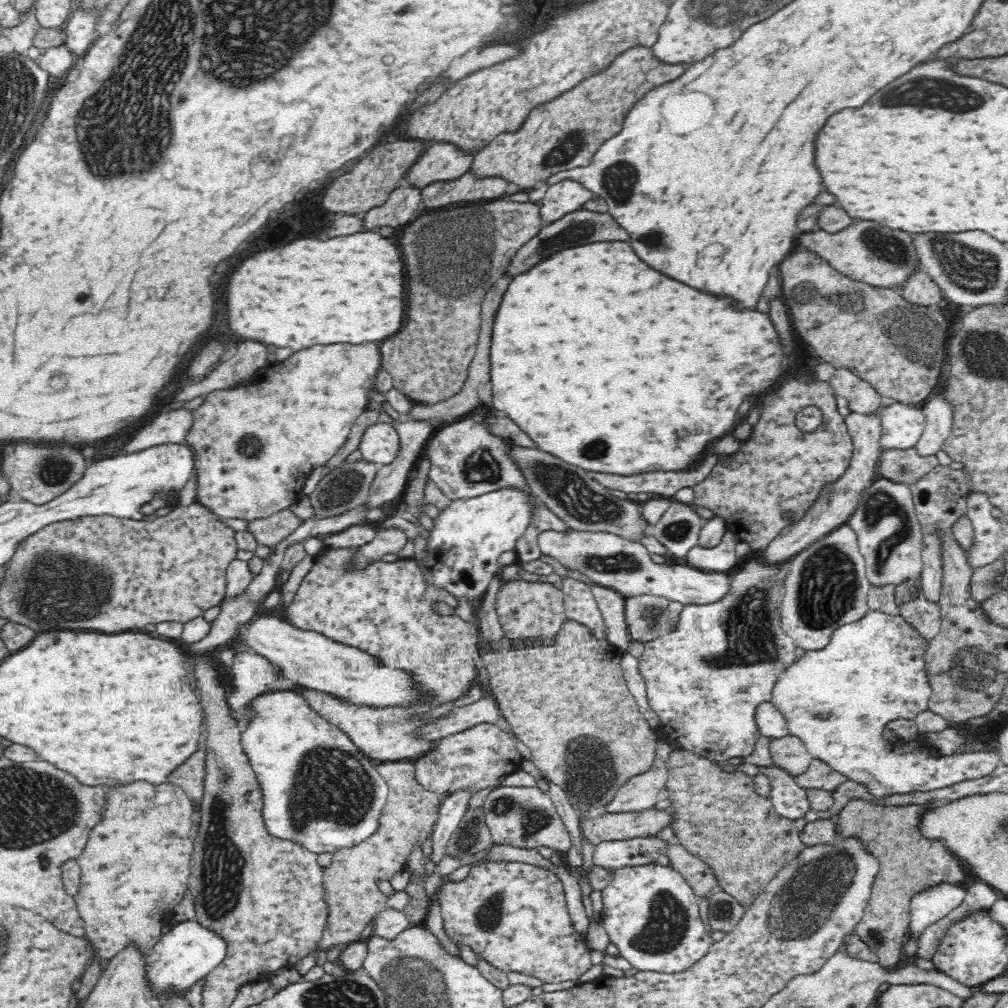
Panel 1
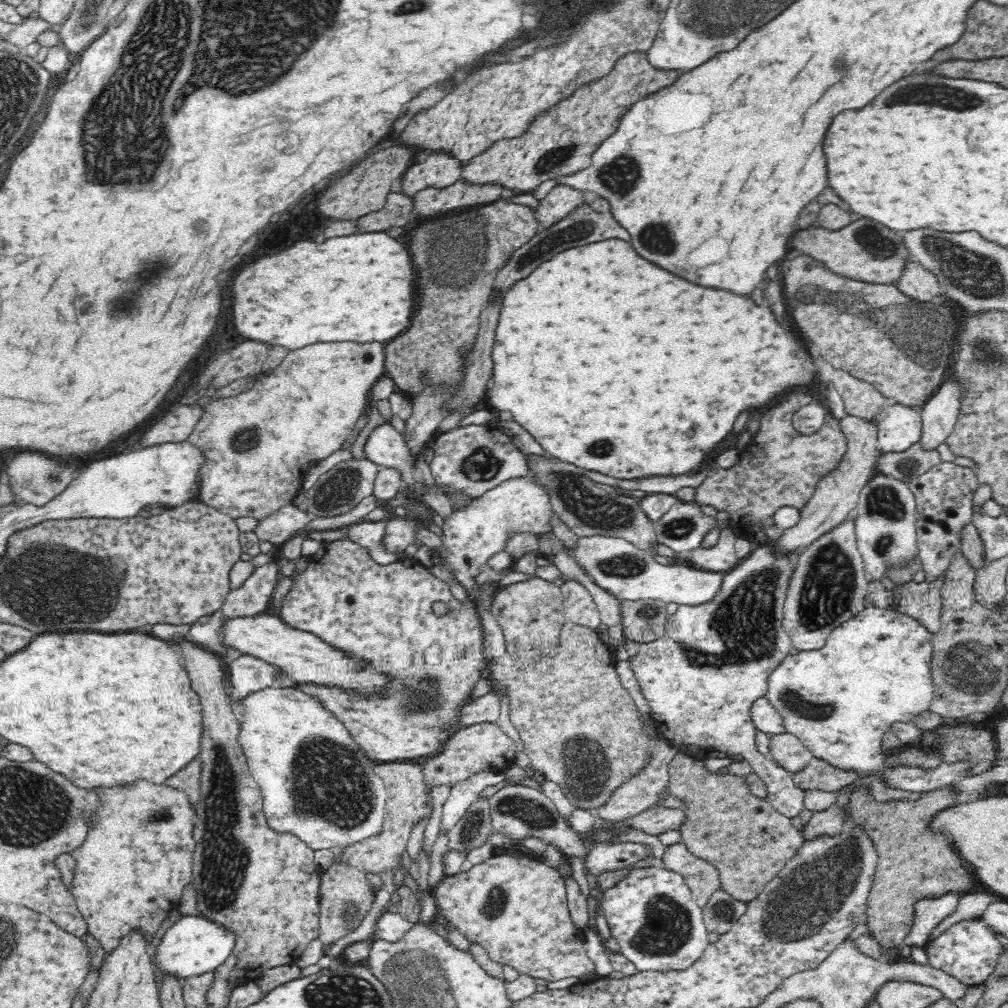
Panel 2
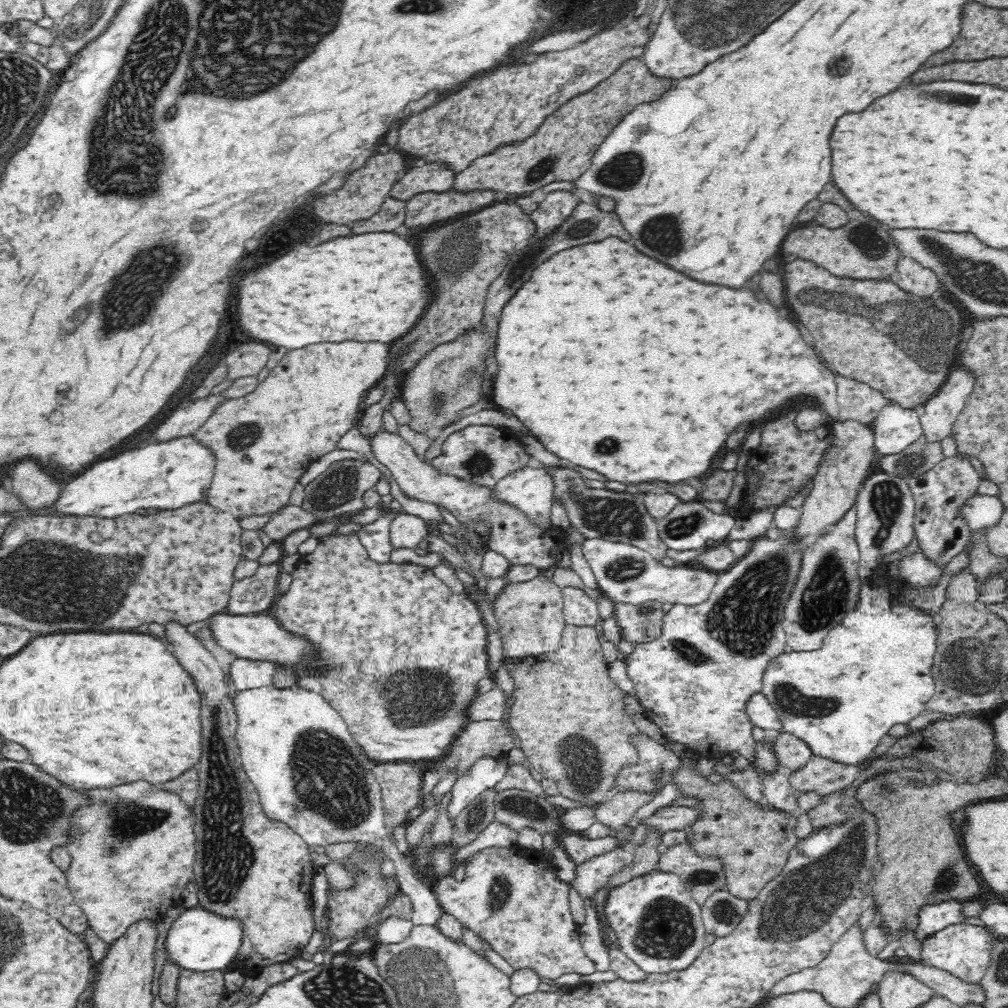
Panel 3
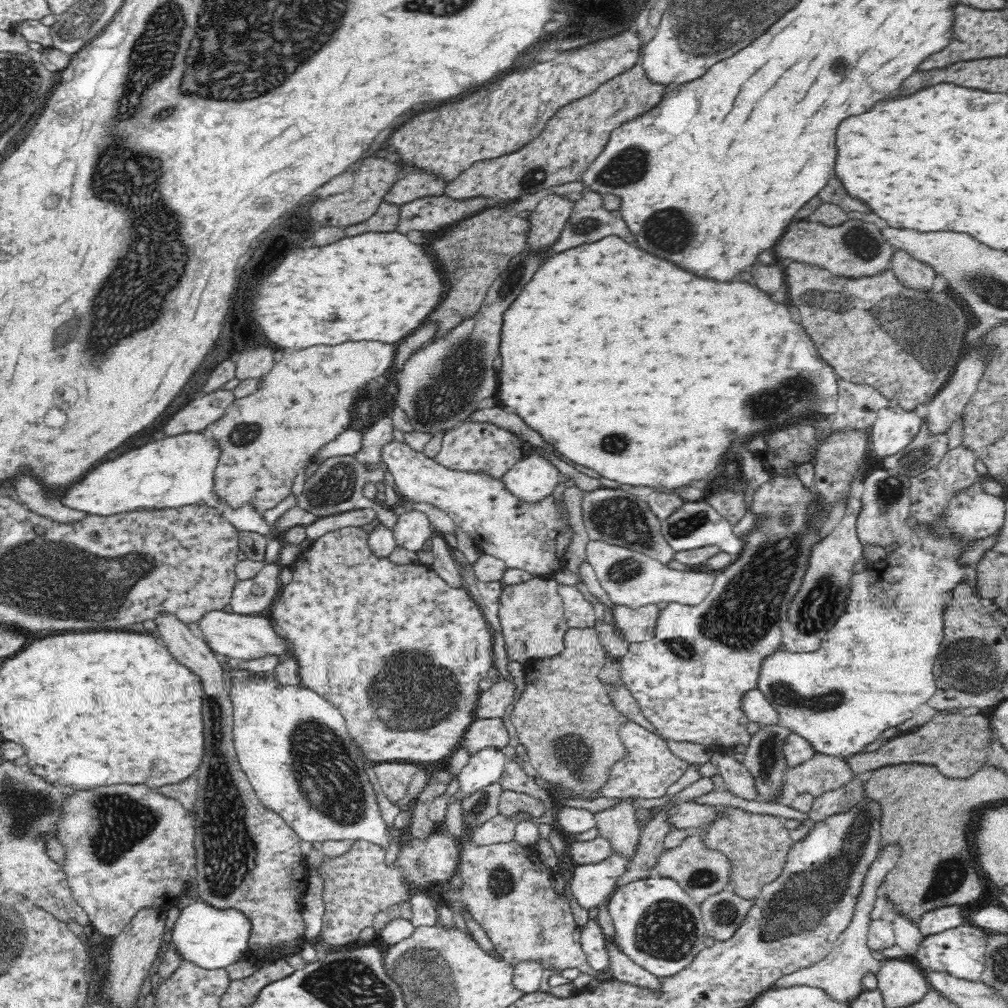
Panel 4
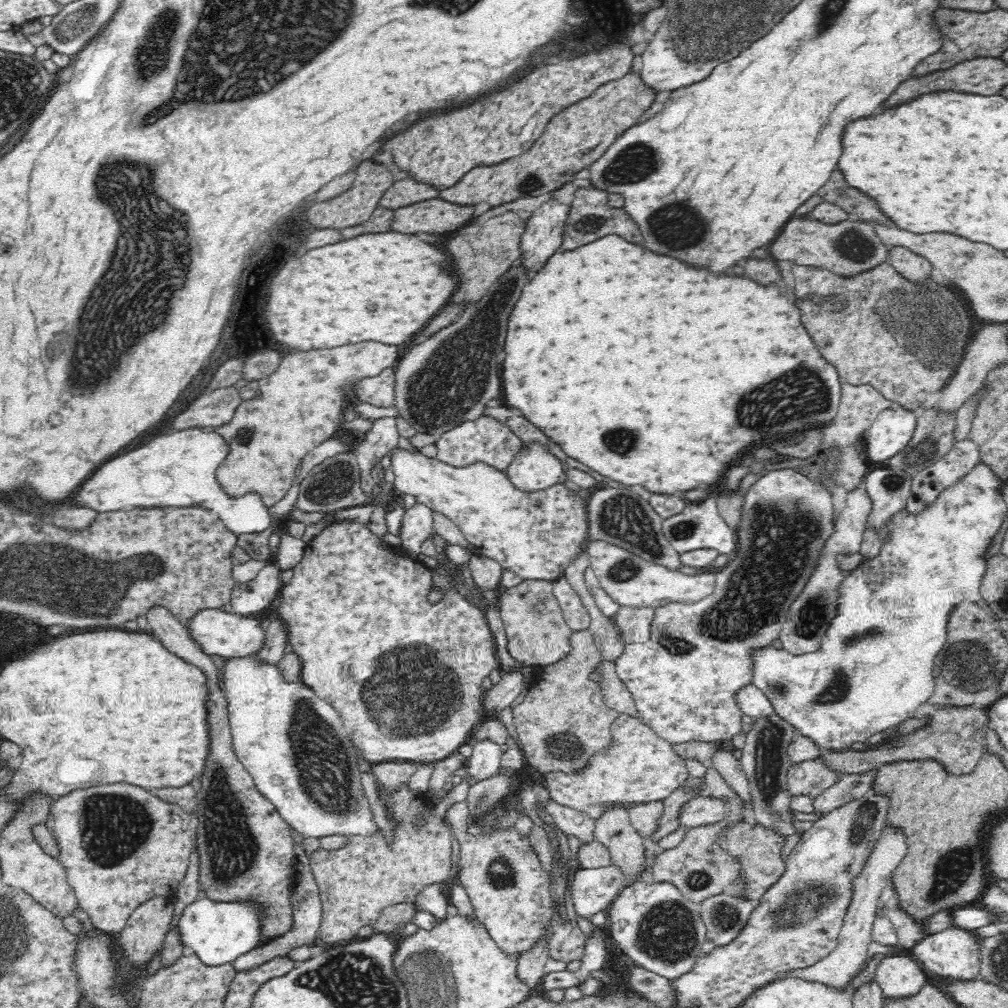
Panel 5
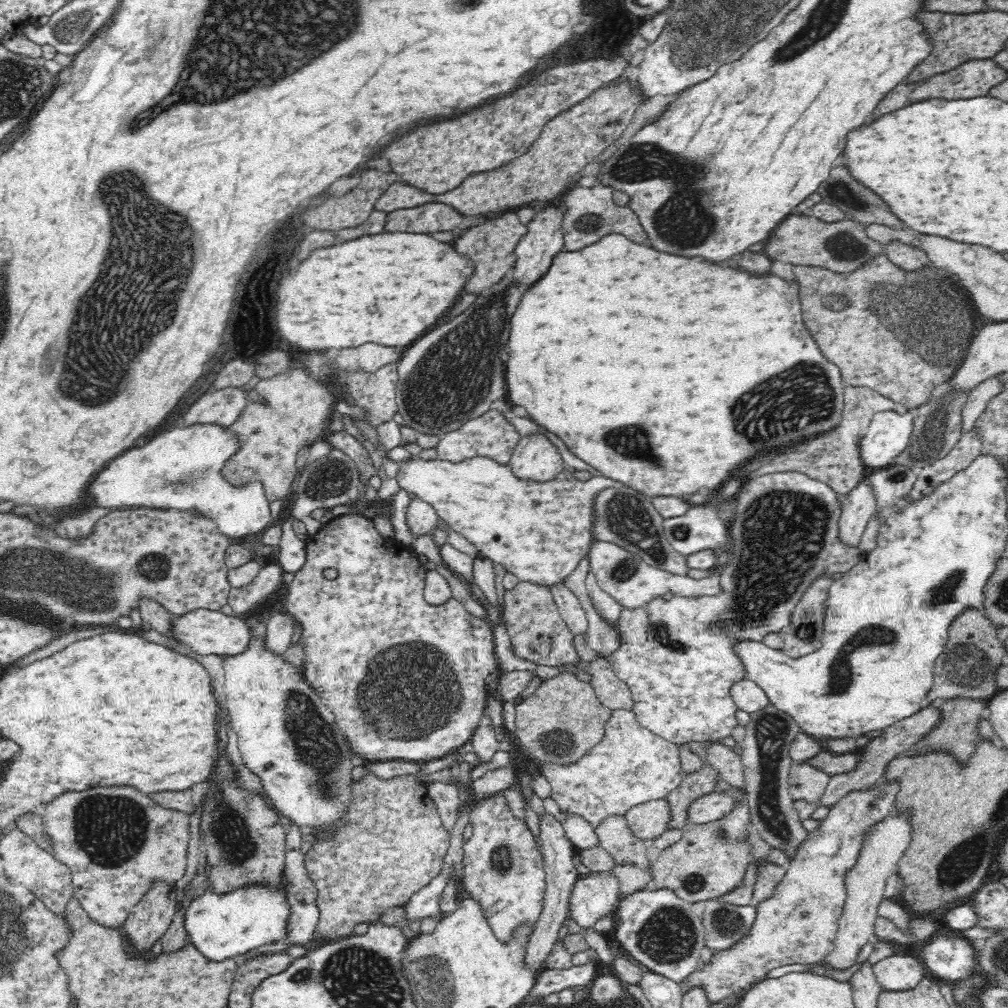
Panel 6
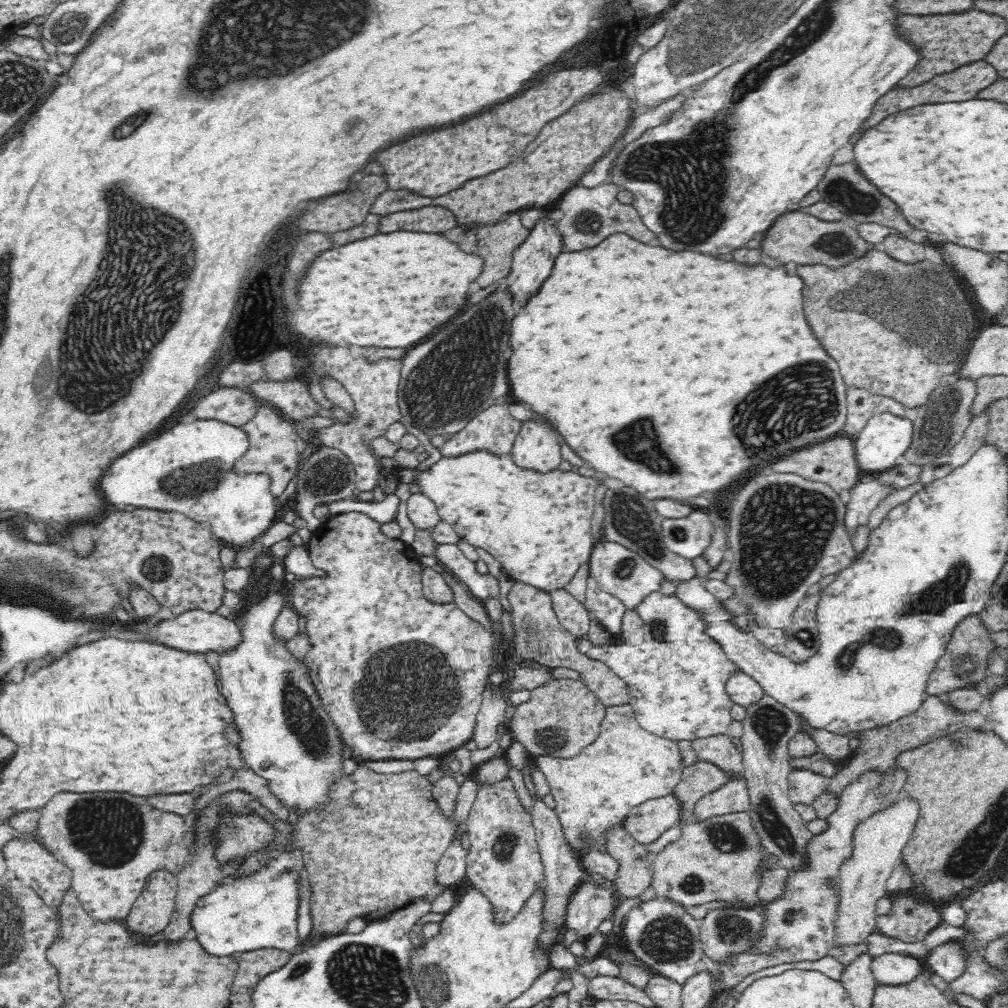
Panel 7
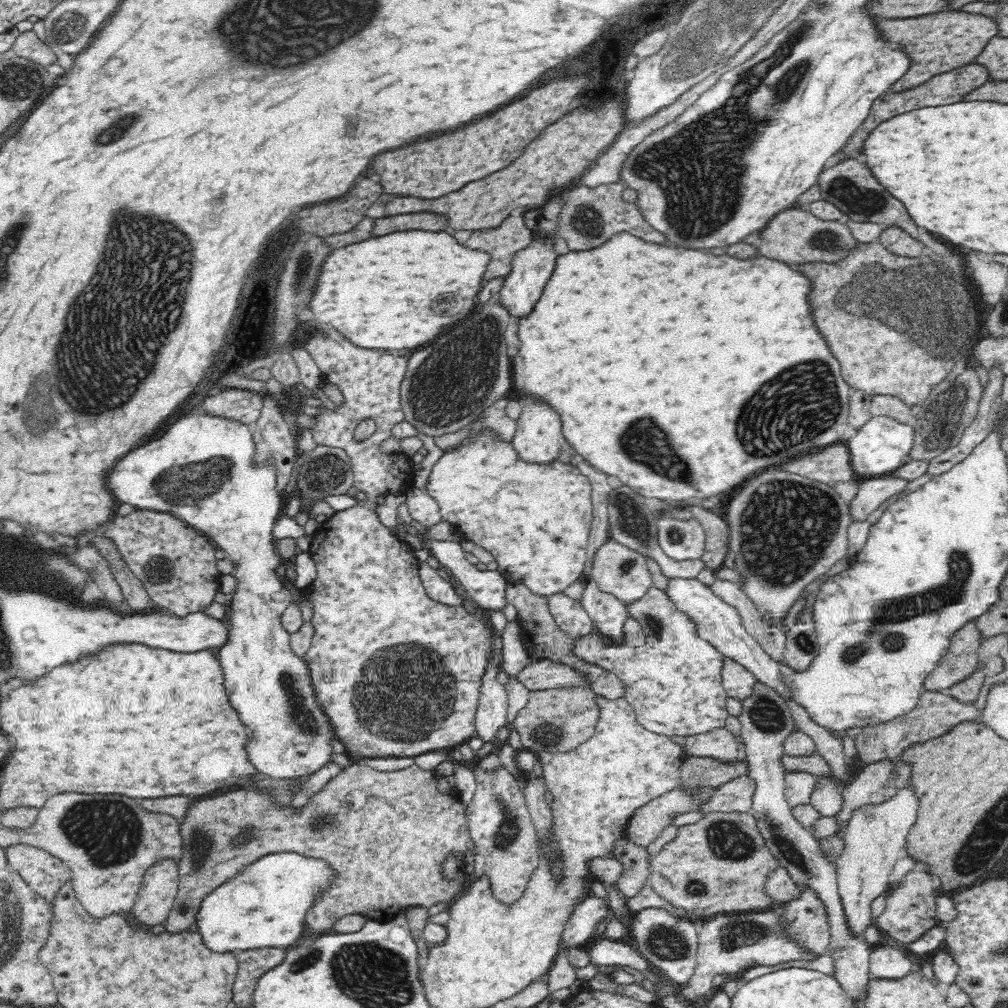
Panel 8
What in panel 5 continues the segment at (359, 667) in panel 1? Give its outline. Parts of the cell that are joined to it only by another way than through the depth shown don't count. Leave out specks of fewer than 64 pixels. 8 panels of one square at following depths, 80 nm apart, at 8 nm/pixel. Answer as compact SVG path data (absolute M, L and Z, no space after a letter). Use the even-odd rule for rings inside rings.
M221 609L196 611L196 614L183 622L189 638L197 644L202 653L208 656L218 654L218 656L226 656L227 659L258 653L265 637L260 620L232 614Z

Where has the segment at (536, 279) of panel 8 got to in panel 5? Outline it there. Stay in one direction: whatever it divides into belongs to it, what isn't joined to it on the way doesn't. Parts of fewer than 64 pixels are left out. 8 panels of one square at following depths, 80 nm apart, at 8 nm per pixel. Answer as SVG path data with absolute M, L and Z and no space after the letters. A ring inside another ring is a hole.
M550 199L542 203L525 221L519 248L520 264L526 274L536 274L548 262L548 258L560 250L563 242L564 221L567 220L568 205Z

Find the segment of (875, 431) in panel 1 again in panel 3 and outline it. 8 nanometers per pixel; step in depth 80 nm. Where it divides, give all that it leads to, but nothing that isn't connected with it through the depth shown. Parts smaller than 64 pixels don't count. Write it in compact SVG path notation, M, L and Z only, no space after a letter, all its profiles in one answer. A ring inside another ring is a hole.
M851 420L836 421L830 425L830 431L829 445L819 458L812 478L812 489L801 507L799 524L792 532L797 541L811 535L822 535L824 528L836 524L841 519L841 516L856 503L858 486L868 478L872 462L876 458L870 425L858 424Z

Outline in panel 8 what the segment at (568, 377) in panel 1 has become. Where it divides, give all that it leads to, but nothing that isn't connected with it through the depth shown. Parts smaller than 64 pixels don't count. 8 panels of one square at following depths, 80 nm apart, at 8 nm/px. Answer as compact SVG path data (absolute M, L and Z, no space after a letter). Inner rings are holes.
M628 231L614 234L606 244L596 250L584 252L568 252L558 258L556 272L552 274L544 296L536 304L536 310L530 314L528 320L520 322L520 352L514 362L514 383L518 388L526 388L524 392L516 392L516 396L536 394L548 400L562 416L564 436L578 458L584 458L594 468L612 476L618 476L622 484L629 486L643 497L659 498L669 503L677 504L686 500L706 500L710 496L718 497L722 492L732 490L732 494L740 488L752 474L768 466L778 468L804 454L827 449L828 446L844 442L844 434L849 425L849 399L853 389L844 382L840 374L840 364L832 356L830 346L826 344L824 336L816 328L812 306L810 306L810 292L814 284L802 272L792 270L784 262L776 262L770 258L734 258L728 254L708 256L698 250L686 248L668 248L654 242L640 240ZM676 324L676 326L674 326ZM810 360L810 362L808 362ZM812 360L828 360L824 364L812 364ZM636 374L638 376L630 376ZM670 394L670 396L662 396ZM752 394L772 394L772 398L764 398L764 416L758 414L738 414L738 410L752 398ZM774 394L778 394L774 398ZM780 404L780 410L774 406ZM820 440L820 444L816 444ZM718 446L718 450L716 450ZM718 454L720 456L718 456ZM768 460L768 462L756 462ZM696 494L696 496L694 496Z

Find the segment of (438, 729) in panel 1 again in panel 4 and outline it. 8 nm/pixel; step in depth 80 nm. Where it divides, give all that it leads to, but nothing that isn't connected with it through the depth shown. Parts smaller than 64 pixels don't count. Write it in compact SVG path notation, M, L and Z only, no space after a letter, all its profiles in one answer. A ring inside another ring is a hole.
M496 678L493 686L482 691L476 704L475 716L478 719L502 718L506 716L506 708L516 698L516 682Z

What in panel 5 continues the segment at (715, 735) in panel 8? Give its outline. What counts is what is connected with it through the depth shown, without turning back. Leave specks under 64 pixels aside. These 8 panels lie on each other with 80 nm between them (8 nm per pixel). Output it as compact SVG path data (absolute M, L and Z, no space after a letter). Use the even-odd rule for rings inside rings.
M719 748L714 752L711 765L720 773L733 792L740 796L740 799L746 802L750 800L748 779L741 761L735 758L735 754L732 751L728 752L728 750Z

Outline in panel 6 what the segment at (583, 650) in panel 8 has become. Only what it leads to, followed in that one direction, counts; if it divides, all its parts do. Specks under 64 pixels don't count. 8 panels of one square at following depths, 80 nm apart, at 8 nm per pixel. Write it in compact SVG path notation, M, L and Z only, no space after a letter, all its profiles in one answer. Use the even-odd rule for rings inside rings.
M776 472L772 474L763 474L758 478L750 478L742 484L739 492L734 496L736 500L735 511L729 527L728 537L731 555L730 562L725 565L724 570L719 574L720 585L722 585L722 594L716 594L710 597L678 597L674 596L670 600L664 600L661 596L652 597L643 607L649 624L647 626L647 638L643 644L621 643L607 655L596 652L598 659L606 659L612 665L613 672L616 676L624 681L631 690L634 701L633 711L636 712L635 717L640 726L644 726L646 730L654 732L661 736L662 739L674 742L676 745L684 745L692 742L706 742L712 740L720 740L731 736L733 729L738 725L735 717L737 706L730 696L729 690L731 686L741 678L746 677L743 666L738 657L733 653L732 643L737 640L756 640L762 641L765 634L774 632L778 634L785 626L790 625L792 610L796 608L800 599L804 596L804 592L812 586L815 580L822 578L824 574L836 574L837 572L846 572L854 566L862 557L862 552L858 547L848 545L840 539L839 520L842 516L842 502L838 501L836 491L830 488L826 483L808 478L805 474L798 472Z

